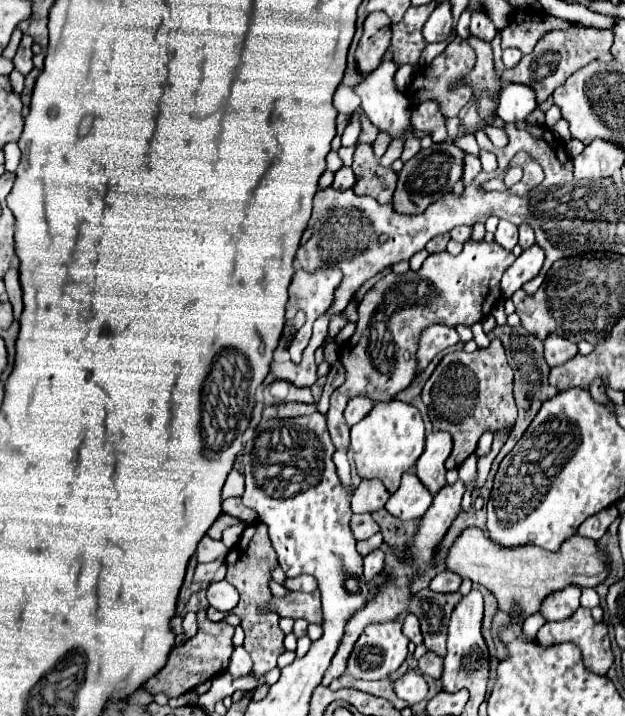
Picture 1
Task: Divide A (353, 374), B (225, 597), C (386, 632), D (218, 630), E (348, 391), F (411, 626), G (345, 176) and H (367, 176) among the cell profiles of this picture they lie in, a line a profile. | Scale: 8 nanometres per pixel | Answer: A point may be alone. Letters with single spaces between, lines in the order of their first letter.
A E
B
C
D
F
G
H

